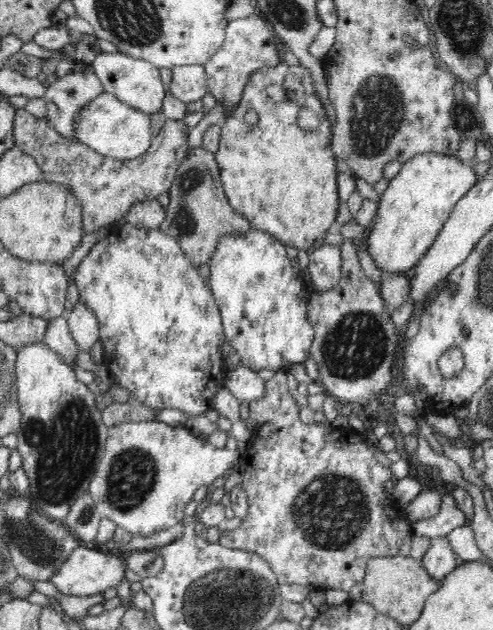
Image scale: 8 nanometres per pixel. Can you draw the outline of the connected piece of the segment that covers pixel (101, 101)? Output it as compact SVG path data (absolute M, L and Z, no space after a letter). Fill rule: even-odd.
M103 92L91 102L87 102L83 108L76 110L73 116L73 138L104 157L126 161L145 154L154 137L151 135L151 120L148 114L124 105L111 94Z

